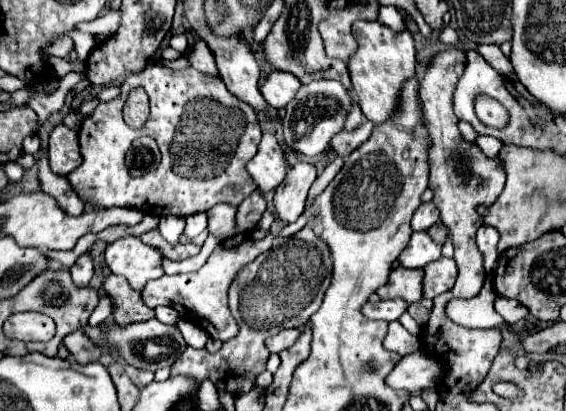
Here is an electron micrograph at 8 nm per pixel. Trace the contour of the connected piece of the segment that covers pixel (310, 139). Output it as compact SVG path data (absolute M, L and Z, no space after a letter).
M327 79L327 81L311 81L307 85L301 85L297 95L285 107L287 113L283 117L283 133L287 147L309 157L323 153L329 141L343 131L345 117L351 109L353 109L351 93L343 87L341 81Z

